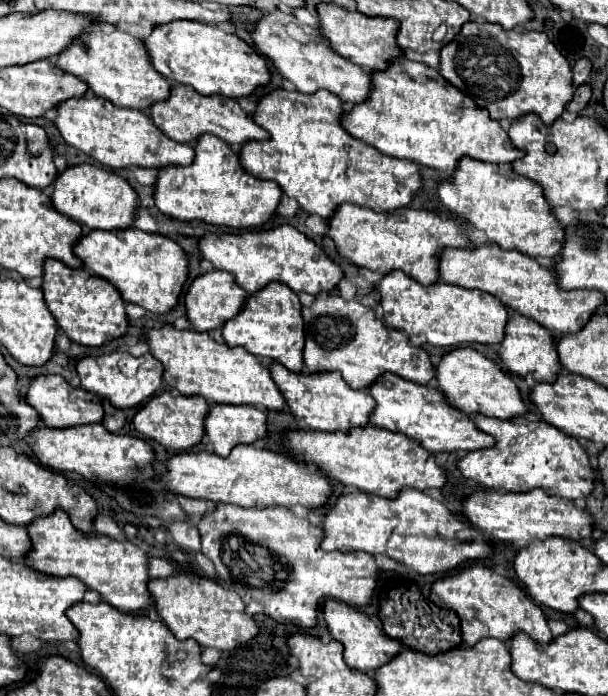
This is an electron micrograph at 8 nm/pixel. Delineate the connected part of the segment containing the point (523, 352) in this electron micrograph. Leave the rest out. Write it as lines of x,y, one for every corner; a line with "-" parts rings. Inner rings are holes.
524,315
510,317
510,321
506,325
506,337
500,345
500,357
506,363
510,373
516,373
520,377
530,375
538,383
556,381
558,375
562,373
562,365
558,361
558,353
556,353
556,335

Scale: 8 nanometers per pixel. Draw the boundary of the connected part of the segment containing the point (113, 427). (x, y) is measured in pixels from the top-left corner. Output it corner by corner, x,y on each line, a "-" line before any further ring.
104,401
104,411
106,411
106,415
104,415
104,427
108,429
108,431
112,431
112,433
120,433
120,429
124,427
124,423
126,423
126,415
124,415
124,411
122,409
114,409
112,405
110,405
110,401

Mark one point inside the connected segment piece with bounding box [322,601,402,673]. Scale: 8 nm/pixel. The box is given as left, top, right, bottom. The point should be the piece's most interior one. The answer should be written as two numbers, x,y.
366,647

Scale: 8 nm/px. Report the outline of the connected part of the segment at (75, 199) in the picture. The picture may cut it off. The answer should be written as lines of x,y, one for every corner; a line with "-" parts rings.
78,165
62,171
54,181
52,203
60,213
78,221
86,231
130,229
134,227
136,211
140,207
140,199
132,185
124,177
100,169
98,165

